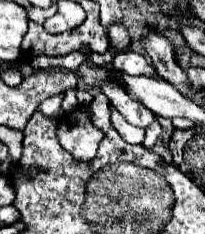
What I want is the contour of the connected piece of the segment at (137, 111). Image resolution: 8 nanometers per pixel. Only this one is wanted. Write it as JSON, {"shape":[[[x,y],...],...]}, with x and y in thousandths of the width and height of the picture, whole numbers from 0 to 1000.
{"shape":[[[522,350],[493,385],[629,530],[678,538],[678,547],[717,547],[756,513],[746,479],[707,470],[707,453],[688,453],[688,436],[649,436],[629,419],[629,402],[610,402],[610,385],[590,385],[590,368],[571,368],[571,350]]]}

